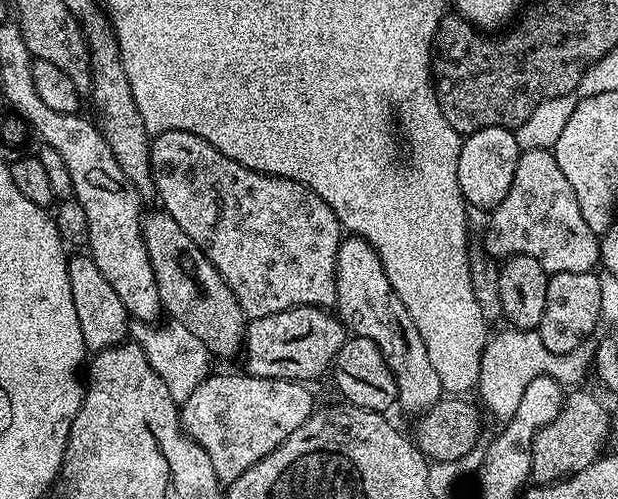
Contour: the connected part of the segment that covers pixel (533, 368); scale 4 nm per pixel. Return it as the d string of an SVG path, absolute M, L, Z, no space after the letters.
M513 327L497 336L493 335L486 341L484 352L481 353L480 376L477 381L479 392L485 406L499 422L509 421L515 414L522 400L527 384L538 378L539 375L556 380L562 386L577 386L592 367L595 360L595 350L590 343L567 353L553 353L543 346L543 340L537 330L517 330Z

